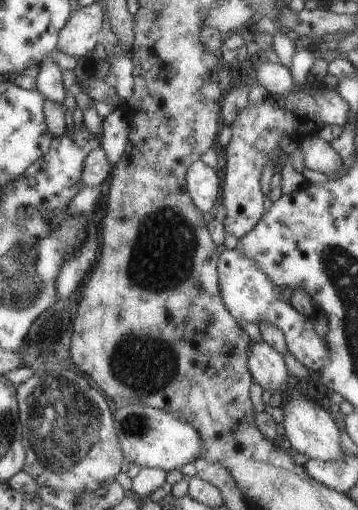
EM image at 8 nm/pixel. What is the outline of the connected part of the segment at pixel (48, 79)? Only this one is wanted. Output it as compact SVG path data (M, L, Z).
M53 53L45 56L45 60L41 62L40 66L41 69L36 78L37 91L44 98L49 98L51 102L57 102L63 110L67 110L63 101L69 92L64 88L62 70L57 66Z

